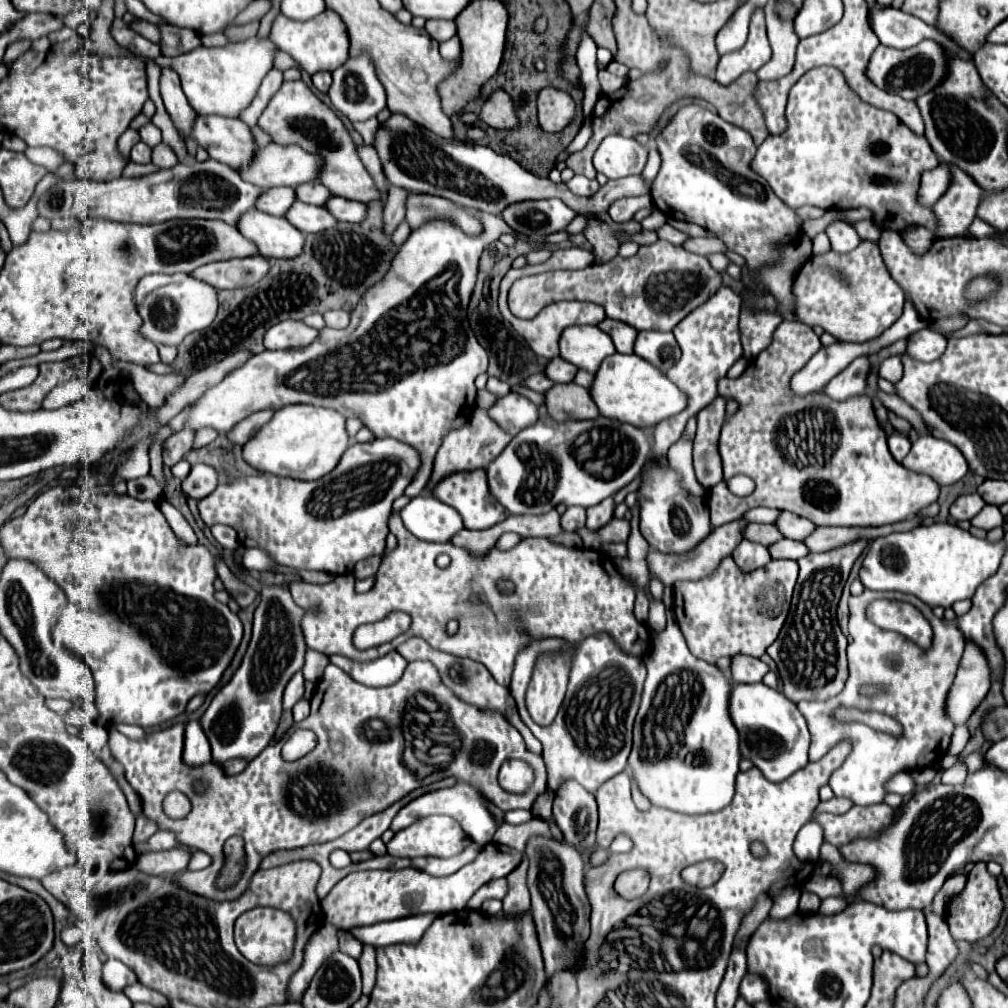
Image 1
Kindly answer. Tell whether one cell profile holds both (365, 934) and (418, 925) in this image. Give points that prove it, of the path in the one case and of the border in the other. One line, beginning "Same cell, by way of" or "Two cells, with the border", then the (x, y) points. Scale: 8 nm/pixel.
Same cell, by way of (374, 933)

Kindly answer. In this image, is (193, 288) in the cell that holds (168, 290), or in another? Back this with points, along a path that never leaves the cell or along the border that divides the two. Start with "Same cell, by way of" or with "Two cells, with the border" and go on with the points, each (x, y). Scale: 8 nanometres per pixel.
Same cell, by way of (180, 290)

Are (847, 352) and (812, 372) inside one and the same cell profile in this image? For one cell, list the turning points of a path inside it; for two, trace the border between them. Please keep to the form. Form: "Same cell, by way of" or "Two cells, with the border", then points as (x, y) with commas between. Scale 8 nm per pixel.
Same cell, by way of (811, 379), (810, 371)

